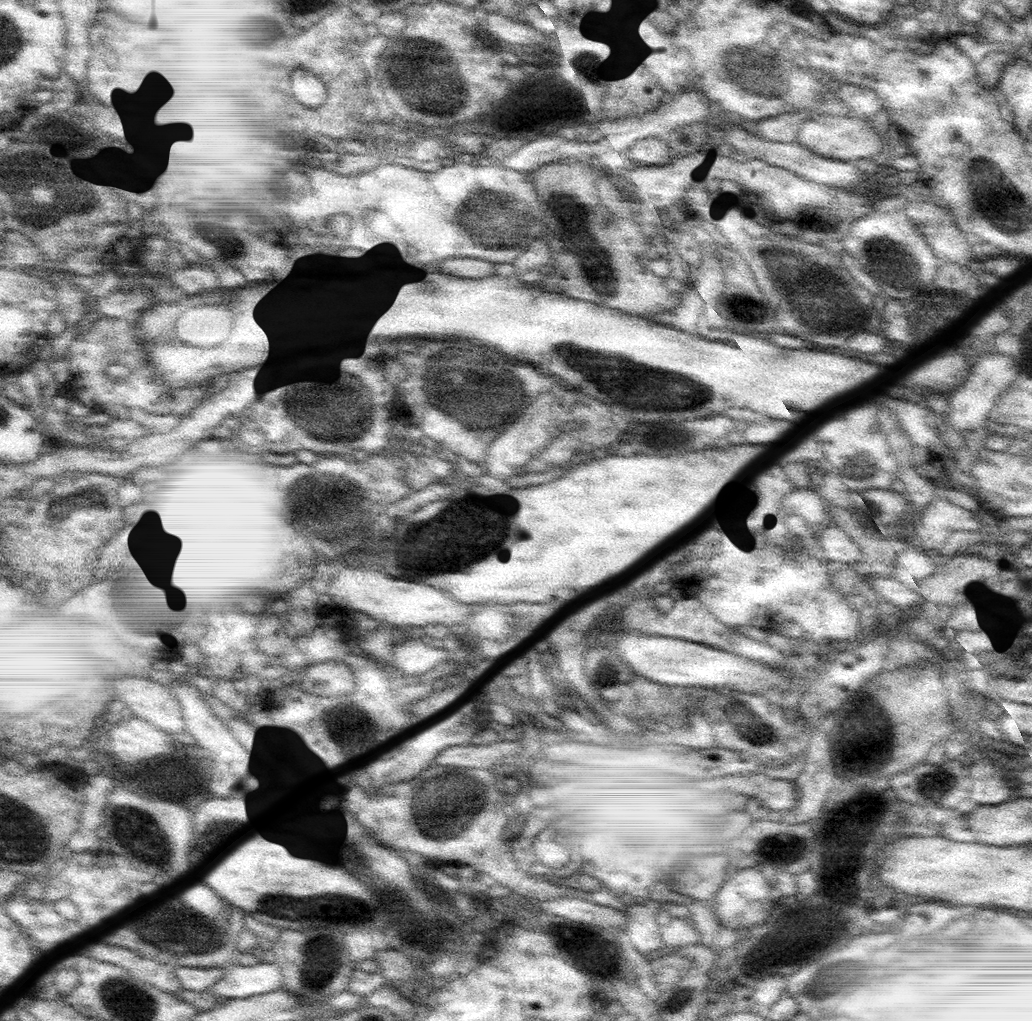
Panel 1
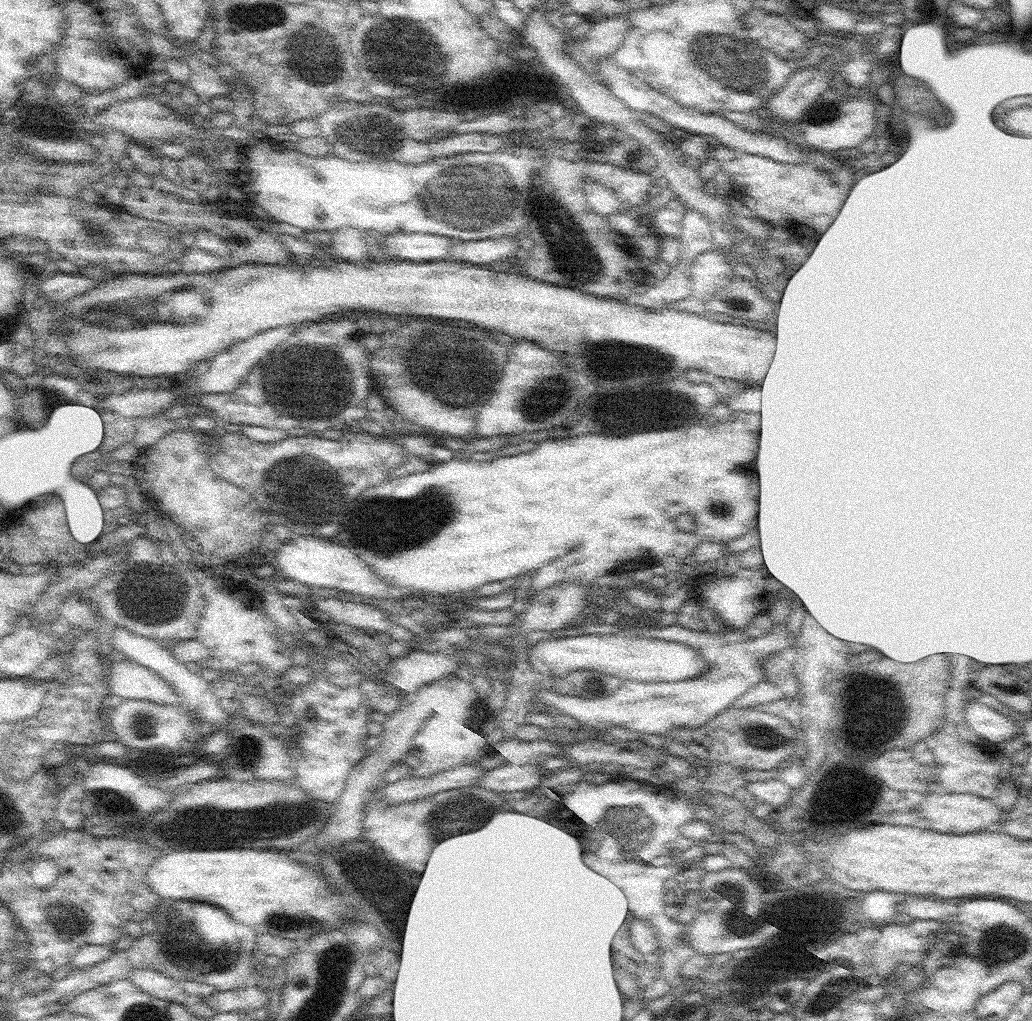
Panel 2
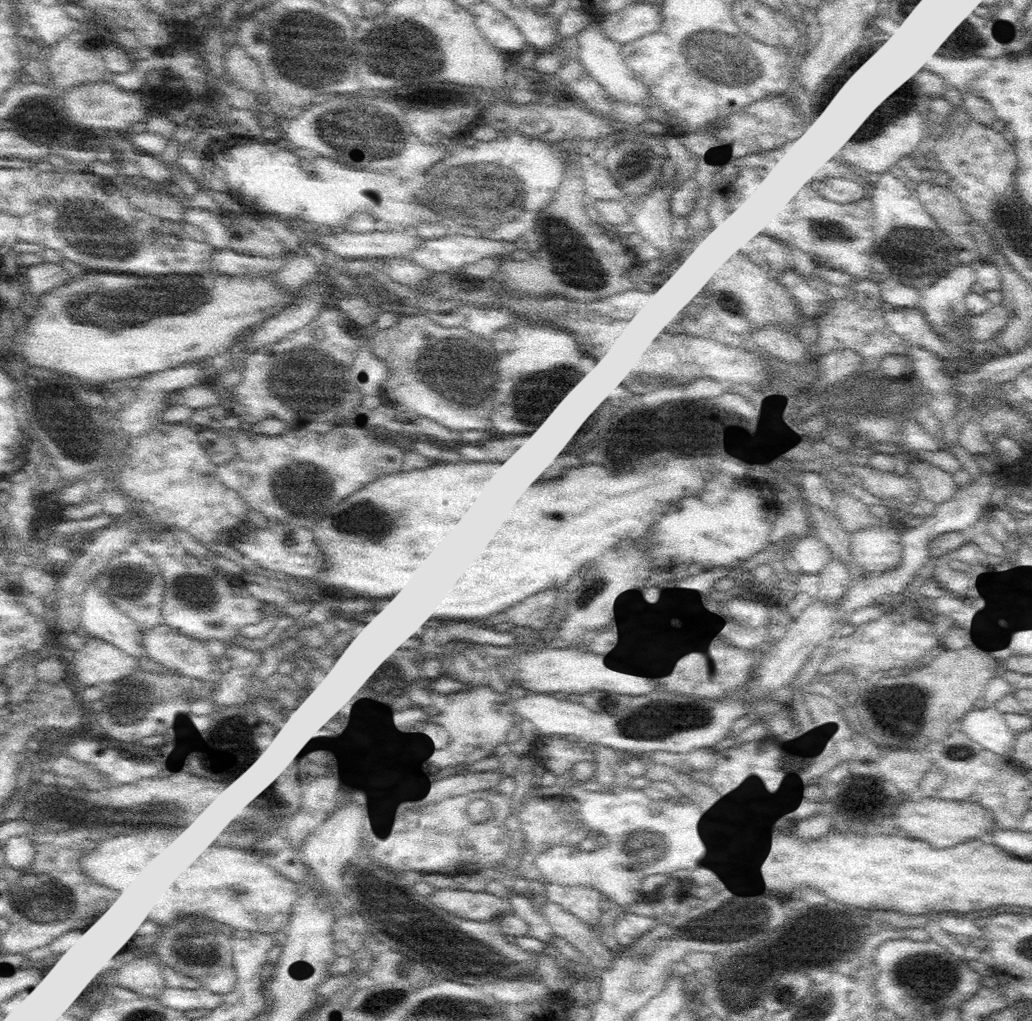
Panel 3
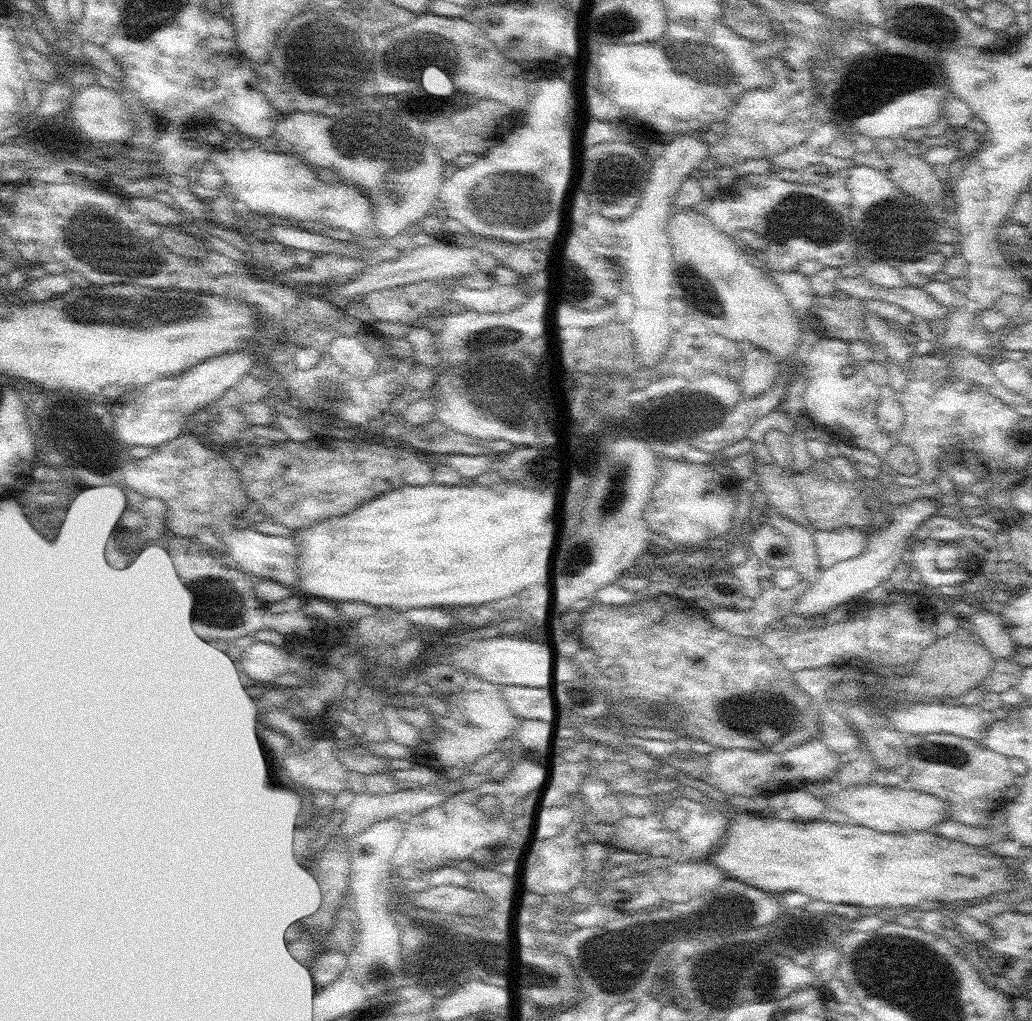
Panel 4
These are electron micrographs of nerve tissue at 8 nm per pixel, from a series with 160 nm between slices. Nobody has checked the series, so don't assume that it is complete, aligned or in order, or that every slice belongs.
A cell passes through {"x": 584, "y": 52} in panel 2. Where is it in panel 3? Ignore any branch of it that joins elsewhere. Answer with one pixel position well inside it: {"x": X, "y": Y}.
{"x": 639, "y": 19}

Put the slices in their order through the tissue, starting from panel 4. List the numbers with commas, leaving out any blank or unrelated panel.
4, 3, 2, 1

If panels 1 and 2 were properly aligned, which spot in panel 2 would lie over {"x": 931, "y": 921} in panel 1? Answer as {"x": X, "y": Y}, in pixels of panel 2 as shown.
{"x": 919, "y": 913}

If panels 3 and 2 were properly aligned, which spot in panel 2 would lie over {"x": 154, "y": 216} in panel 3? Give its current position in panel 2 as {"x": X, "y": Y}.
{"x": 156, "y": 221}

